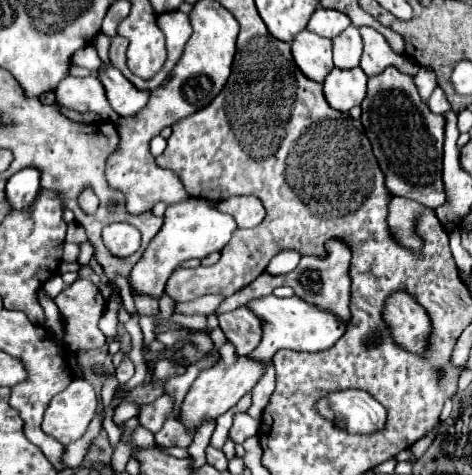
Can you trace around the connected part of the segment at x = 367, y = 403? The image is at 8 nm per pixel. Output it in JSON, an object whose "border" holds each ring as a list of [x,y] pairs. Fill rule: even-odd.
{"border":[[[338,390],[332,394],[326,394],[318,400],[316,410],[320,414],[326,410],[332,412],[332,420],[346,428],[350,434],[368,436],[374,432],[382,432],[386,426],[386,410],[380,402],[376,402],[368,392],[364,390]]]}

